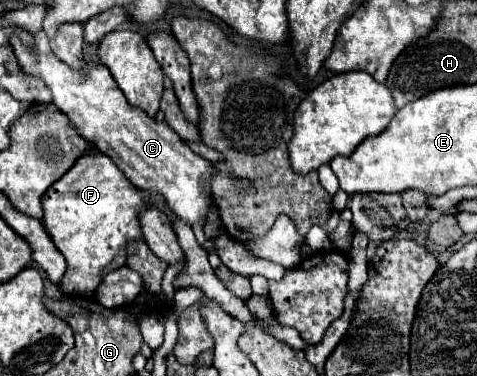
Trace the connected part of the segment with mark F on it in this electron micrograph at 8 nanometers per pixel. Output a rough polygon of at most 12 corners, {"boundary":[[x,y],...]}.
{"boundary":[[90,150],[42,198],[68,262],[92,296],[142,238],[142,192]]}

